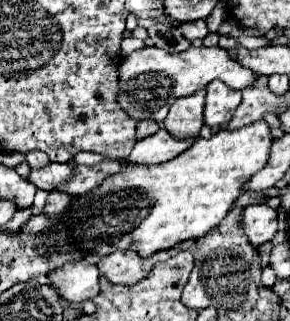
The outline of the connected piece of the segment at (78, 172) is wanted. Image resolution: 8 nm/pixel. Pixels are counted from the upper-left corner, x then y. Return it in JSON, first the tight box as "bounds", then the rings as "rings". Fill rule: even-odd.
{"bounds":[59,159,121,197],"rings":[[[105,159],[93,167],[87,167],[87,165],[77,165],[75,167],[75,175],[71,181],[63,183],[59,187],[59,191],[65,191],[67,195],[71,193],[71,197],[75,195],[83,195],[95,187],[99,187],[99,183],[103,183],[103,179],[115,175],[121,171],[121,161],[117,159]]]}

